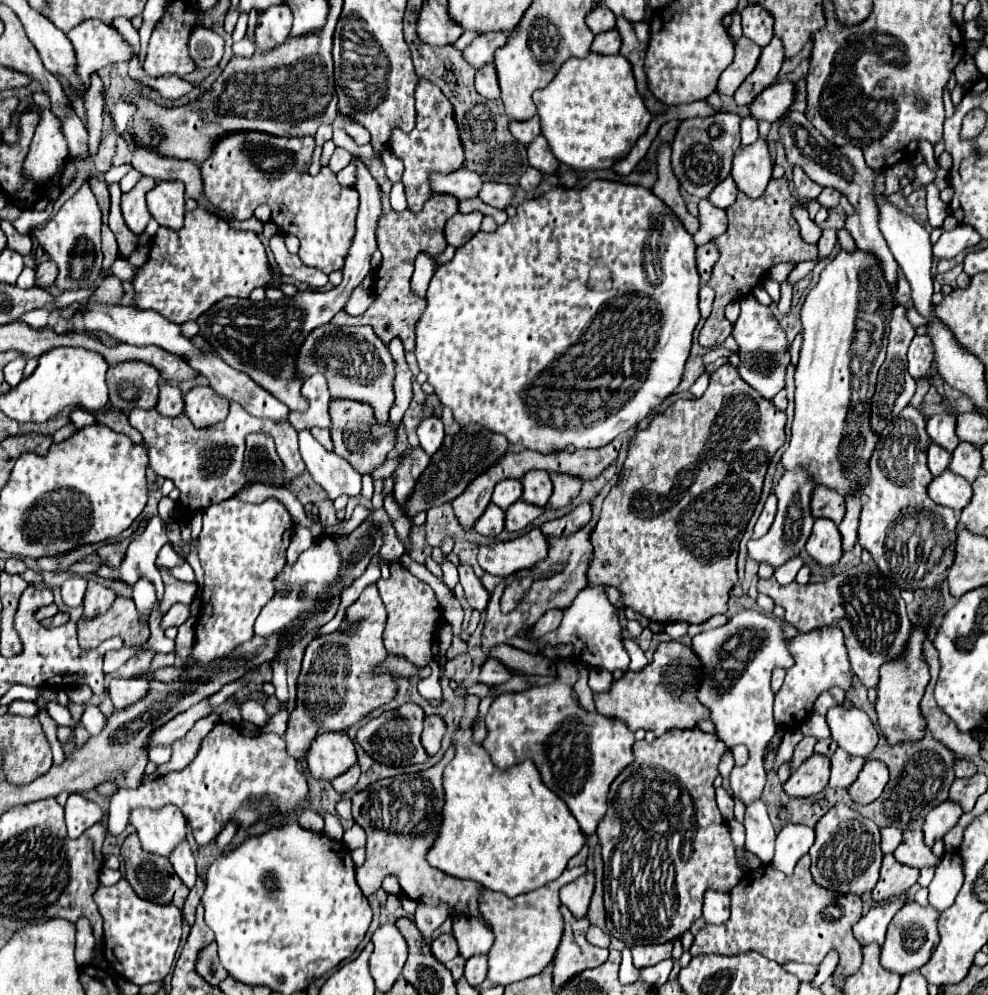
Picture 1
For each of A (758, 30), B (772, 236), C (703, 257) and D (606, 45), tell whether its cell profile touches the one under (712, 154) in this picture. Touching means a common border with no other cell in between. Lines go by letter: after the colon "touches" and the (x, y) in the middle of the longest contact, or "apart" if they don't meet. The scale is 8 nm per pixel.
A: apart
B: apart
C: apart
D: apart

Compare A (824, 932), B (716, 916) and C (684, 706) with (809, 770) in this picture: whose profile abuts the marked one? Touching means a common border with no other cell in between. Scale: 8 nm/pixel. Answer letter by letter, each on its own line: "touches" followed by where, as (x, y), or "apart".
A: apart
B: apart
C: apart

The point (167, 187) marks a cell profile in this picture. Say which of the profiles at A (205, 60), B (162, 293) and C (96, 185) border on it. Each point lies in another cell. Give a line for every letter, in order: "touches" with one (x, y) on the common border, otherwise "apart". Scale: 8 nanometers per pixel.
A: apart
B: touches (174, 228)
C: apart

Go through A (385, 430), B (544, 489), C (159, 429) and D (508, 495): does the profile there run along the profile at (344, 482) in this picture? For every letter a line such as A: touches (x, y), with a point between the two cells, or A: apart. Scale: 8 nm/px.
A: touches (348, 462)
B: apart
C: touches (299, 451)
D: apart

